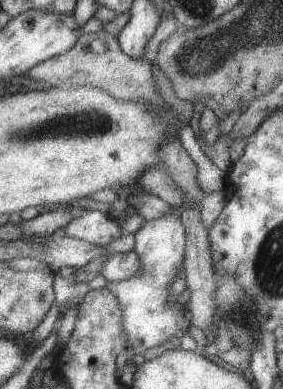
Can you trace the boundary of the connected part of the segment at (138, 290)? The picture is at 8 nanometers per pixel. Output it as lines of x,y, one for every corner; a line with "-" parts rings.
174,208
171,213
162,215
157,219
146,219
138,231
134,233
134,250
140,257
143,272
138,277
132,277
120,282
109,281
106,288
118,299
123,312
123,327
128,337
128,346
134,348
136,354
143,356
144,352
161,345
172,337
181,338
188,332
190,317
184,303
174,304
168,302
170,298
170,285
177,278
179,266
185,256
186,233
181,219
181,211

